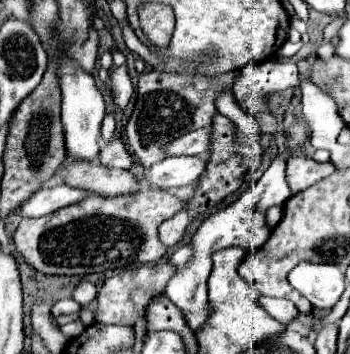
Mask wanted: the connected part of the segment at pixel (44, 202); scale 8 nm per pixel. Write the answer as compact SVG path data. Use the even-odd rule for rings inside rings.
M66 184L54 186L54 188L42 188L18 206L18 214L22 218L40 218L40 216L56 212L64 206L76 204L78 200L82 200L86 196L88 196L86 190L78 190L78 188L72 188Z

